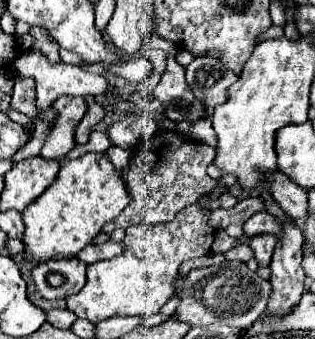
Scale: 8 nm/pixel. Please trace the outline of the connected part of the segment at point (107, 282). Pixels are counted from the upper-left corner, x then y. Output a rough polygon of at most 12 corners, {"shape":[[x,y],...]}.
{"shape":[[198,202],[130,226],[116,258],[88,264],[66,298],[78,318],[156,314],[180,264],[210,254]]}

